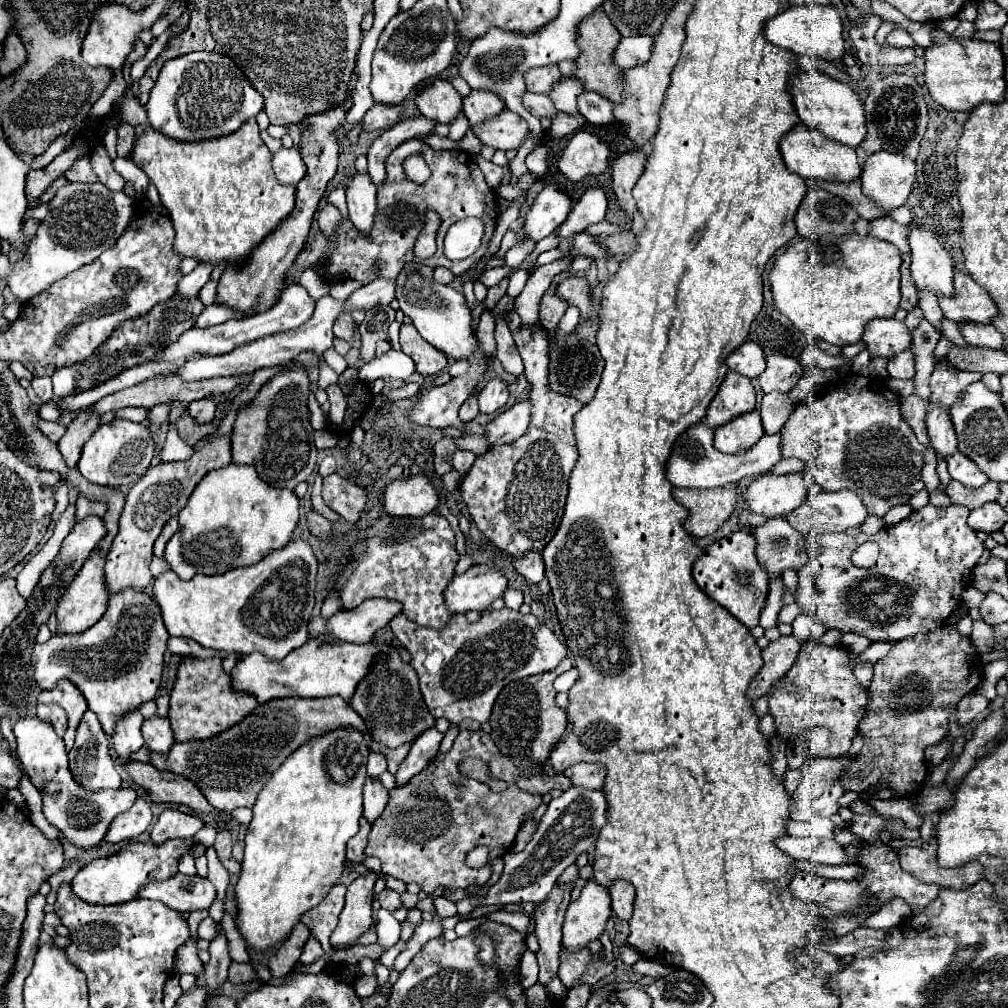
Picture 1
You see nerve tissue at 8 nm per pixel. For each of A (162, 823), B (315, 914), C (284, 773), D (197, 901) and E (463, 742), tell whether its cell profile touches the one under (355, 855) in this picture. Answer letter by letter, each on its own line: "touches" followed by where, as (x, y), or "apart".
A: apart
B: apart
C: touches (352, 836)
D: apart
E: touches (367, 839)

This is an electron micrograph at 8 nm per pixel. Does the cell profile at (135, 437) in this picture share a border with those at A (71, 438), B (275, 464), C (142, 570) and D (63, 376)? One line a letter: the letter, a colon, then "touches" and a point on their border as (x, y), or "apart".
A: touches (84, 443)
B: apart
C: touches (141, 476)
D: apart

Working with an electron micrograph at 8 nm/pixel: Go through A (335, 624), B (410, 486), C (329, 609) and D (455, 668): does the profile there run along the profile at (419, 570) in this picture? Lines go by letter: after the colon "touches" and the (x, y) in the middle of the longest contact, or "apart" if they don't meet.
A: touches (376, 597)
B: touches (410, 516)
C: touches (338, 596)
D: touches (423, 624)

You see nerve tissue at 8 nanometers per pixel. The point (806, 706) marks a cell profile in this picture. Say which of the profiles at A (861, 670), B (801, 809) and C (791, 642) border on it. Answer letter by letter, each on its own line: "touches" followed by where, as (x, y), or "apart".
A: touches (857, 680)
B: touches (832, 758)
C: touches (795, 660)

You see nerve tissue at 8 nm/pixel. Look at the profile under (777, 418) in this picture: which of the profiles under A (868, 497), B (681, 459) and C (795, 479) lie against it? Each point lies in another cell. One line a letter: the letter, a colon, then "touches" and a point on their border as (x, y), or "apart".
A: touches (787, 419)
B: touches (772, 434)
C: apart

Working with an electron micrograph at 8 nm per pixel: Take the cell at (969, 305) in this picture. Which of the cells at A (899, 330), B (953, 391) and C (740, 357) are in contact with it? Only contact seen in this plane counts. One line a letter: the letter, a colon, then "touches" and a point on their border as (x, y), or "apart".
A: apart
B: apart
C: apart

